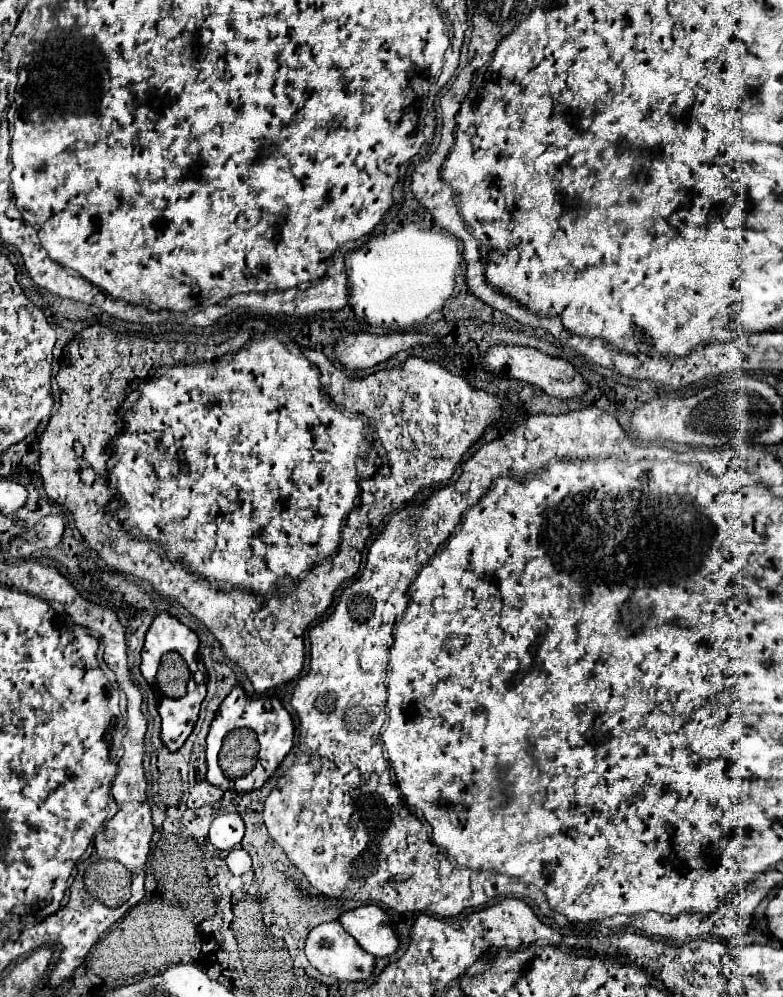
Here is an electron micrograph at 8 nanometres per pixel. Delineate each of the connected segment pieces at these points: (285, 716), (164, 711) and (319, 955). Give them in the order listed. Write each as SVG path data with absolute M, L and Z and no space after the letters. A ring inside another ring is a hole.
M235 685L233 691L225 697L225 701L219 707L219 713L207 735L207 743L209 743L207 745L207 765L209 765L207 775L211 775L209 779L213 781L213 785L217 785L221 789L231 789L231 781L233 781L235 791L259 789L275 773L275 769L281 765L281 761L293 747L293 721L277 697L251 699L251 697L247 697L247 693L241 685ZM233 729L249 729L249 733L253 731L259 741L257 765L253 765L253 773L247 773L241 769L235 779L233 779L233 775L223 773L221 767L225 767L225 765L217 765L217 753L221 753L221 741L225 741L225 737L229 737L229 733L233 733Z
M189 681L187 695L181 699L163 699L159 705L159 715L163 719L161 741L169 751L177 751L185 739L191 735L195 721L199 717L201 701L205 699L207 683Z
M339 921L323 923L311 929L305 945L305 955L315 969L341 981L367 981L375 969L375 957L361 949L357 941L339 925Z

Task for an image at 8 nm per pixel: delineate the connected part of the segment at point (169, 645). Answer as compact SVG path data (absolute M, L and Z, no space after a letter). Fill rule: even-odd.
M161 613L155 617L151 623L147 637L145 637L145 647L143 647L143 675L153 683L153 673L157 671L157 663L163 653L167 651L177 651L185 659L185 663L191 669L191 675L197 671L207 675L203 661L199 659L199 637L185 627L179 619L175 619L169 613Z

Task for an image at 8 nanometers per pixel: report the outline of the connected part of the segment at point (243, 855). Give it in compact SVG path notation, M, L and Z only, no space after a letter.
M235 847L227 855L227 865L229 865L229 869L231 869L233 875L243 875L243 873L247 873L251 869L251 857L249 857L249 853L245 849Z

